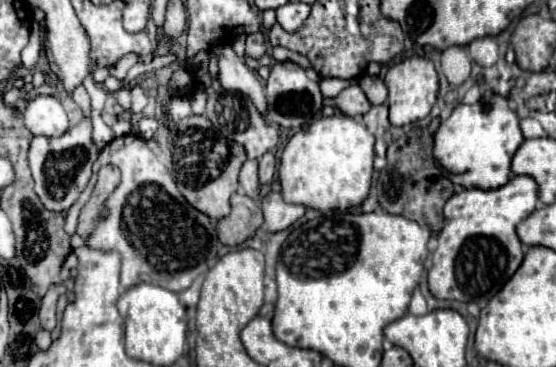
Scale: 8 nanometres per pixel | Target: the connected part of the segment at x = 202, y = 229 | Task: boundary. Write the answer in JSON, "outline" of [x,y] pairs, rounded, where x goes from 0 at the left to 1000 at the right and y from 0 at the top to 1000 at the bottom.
{"outline":[[[221,368],[189,395],[174,444],[167,450],[167,477],[156,515],[121,575],[117,635],[135,635],[142,580],[174,493],[174,466],[192,444],[214,455],[218,499],[192,542],[192,591],[174,608],[171,629],[156,651],[156,668],[167,678],[207,678],[218,689],[218,777],[225,787],[236,787],[257,766],[308,787],[315,798],[333,793],[336,782],[344,782],[354,749],[369,744],[372,733],[379,733],[379,722],[390,717],[394,651],[387,619],[379,613],[379,597],[336,553],[336,542],[322,526],[315,493],[308,488],[300,455],[264,406],[261,384],[250,368]]]}

